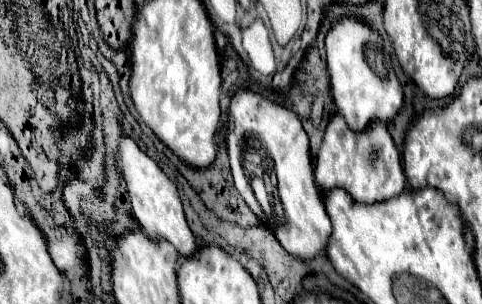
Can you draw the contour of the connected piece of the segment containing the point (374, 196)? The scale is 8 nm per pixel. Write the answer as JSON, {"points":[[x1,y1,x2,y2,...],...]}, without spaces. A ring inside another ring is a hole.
{"points":[[335,115,325,129,325,137,315,159,315,183,321,191,341,187,351,193,355,201,365,205,373,205,401,195,405,189,405,173,401,167,401,155,385,123,369,123,367,129,355,133,347,127,341,115]]}

